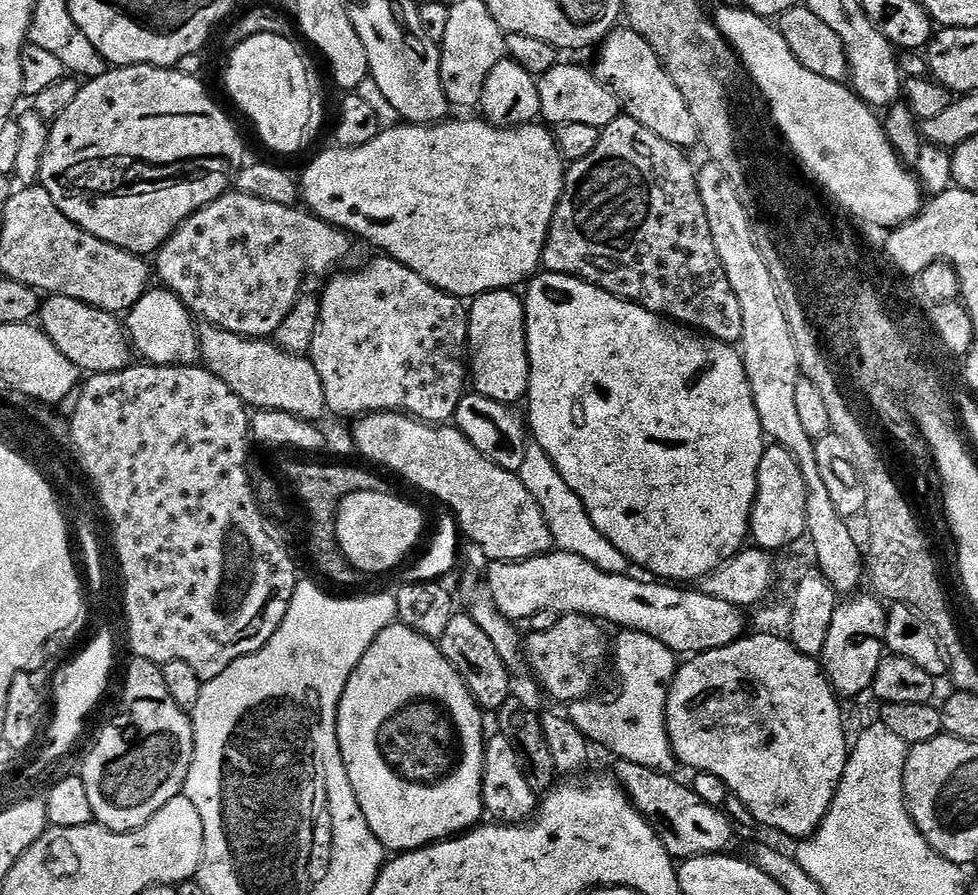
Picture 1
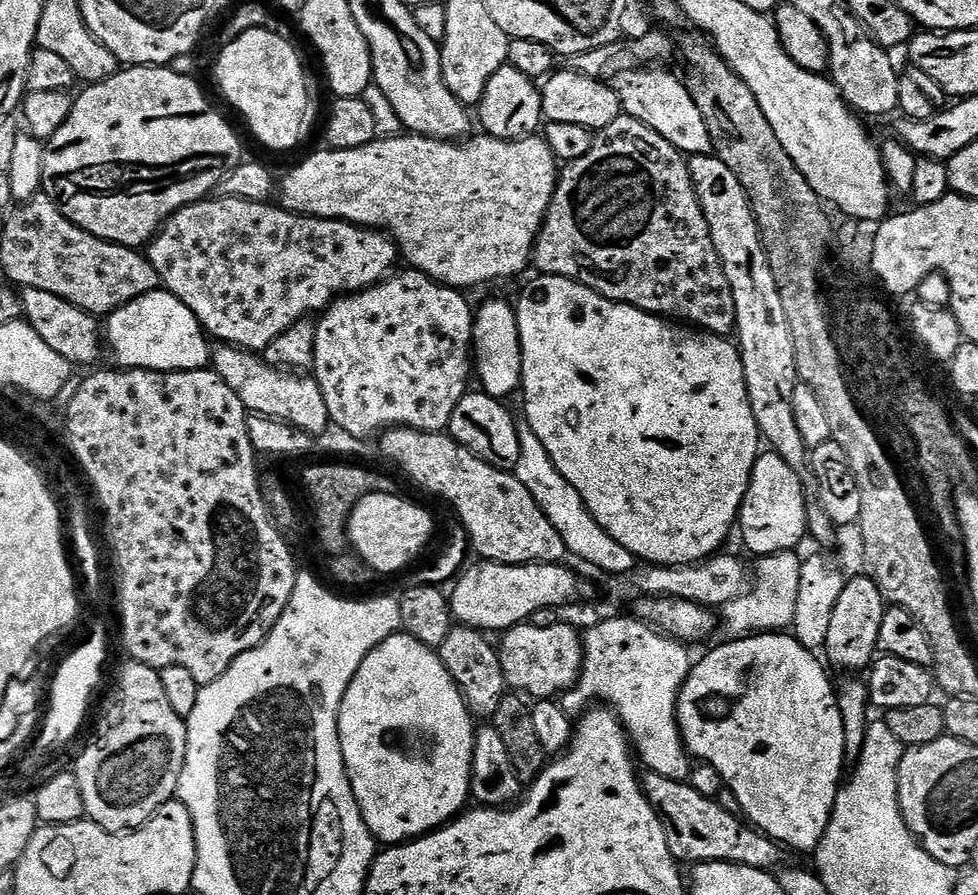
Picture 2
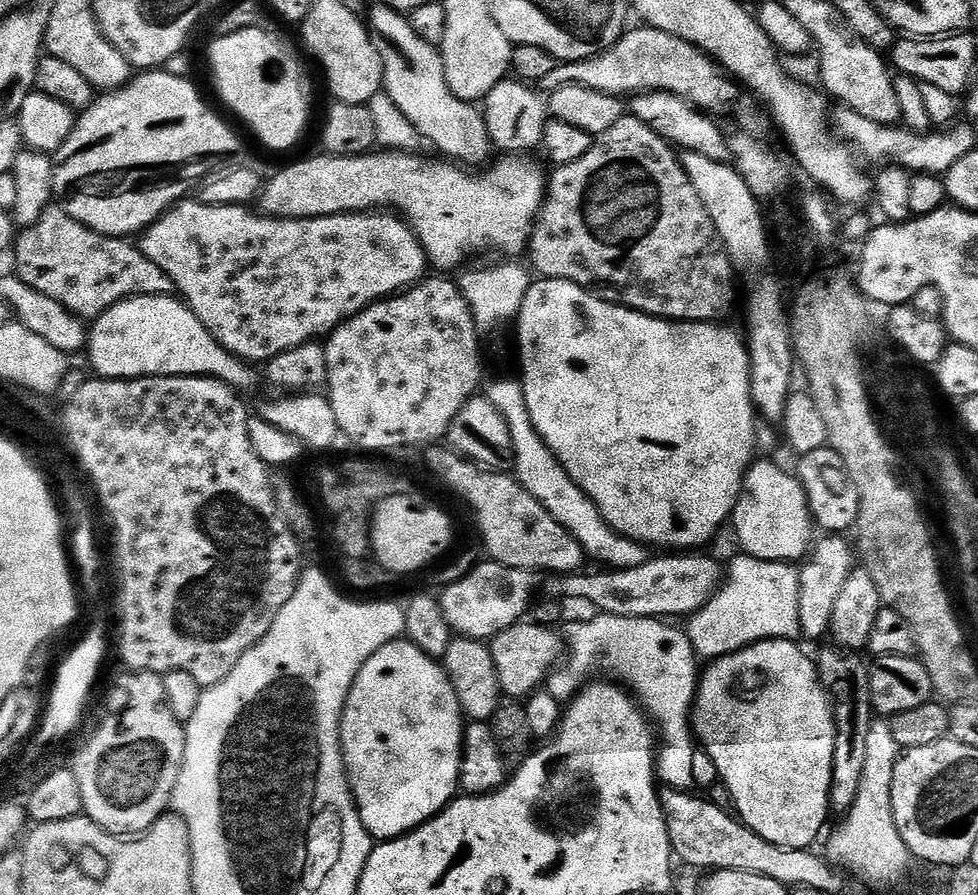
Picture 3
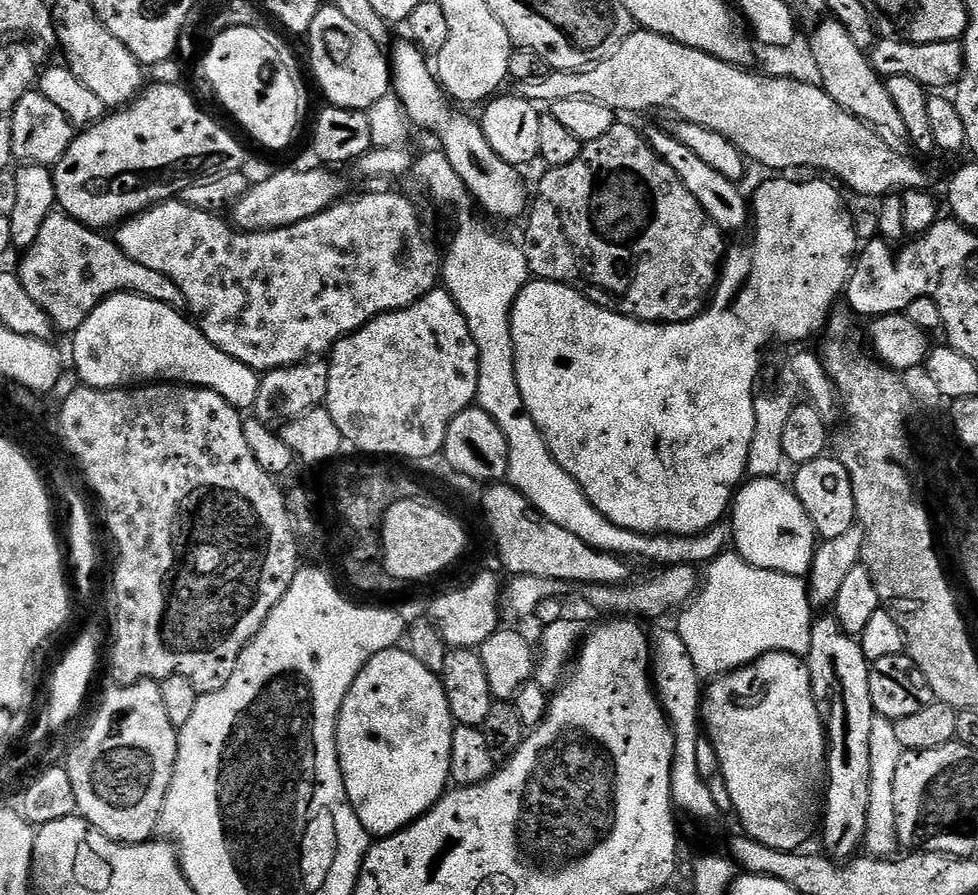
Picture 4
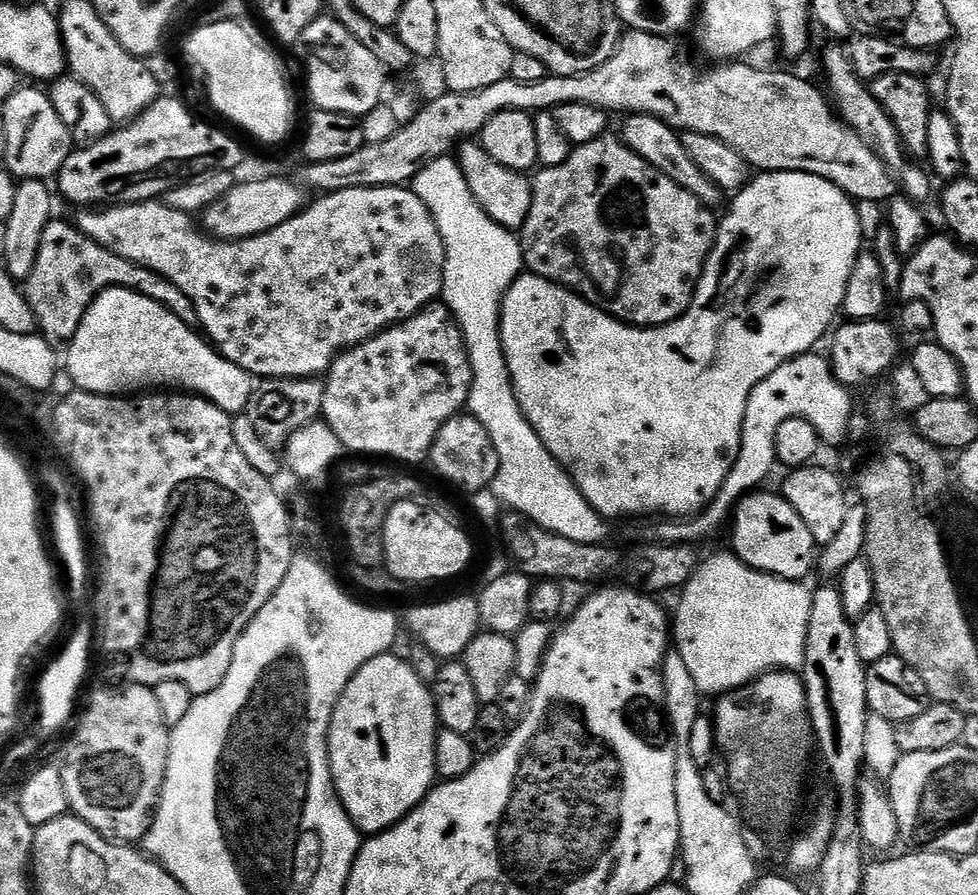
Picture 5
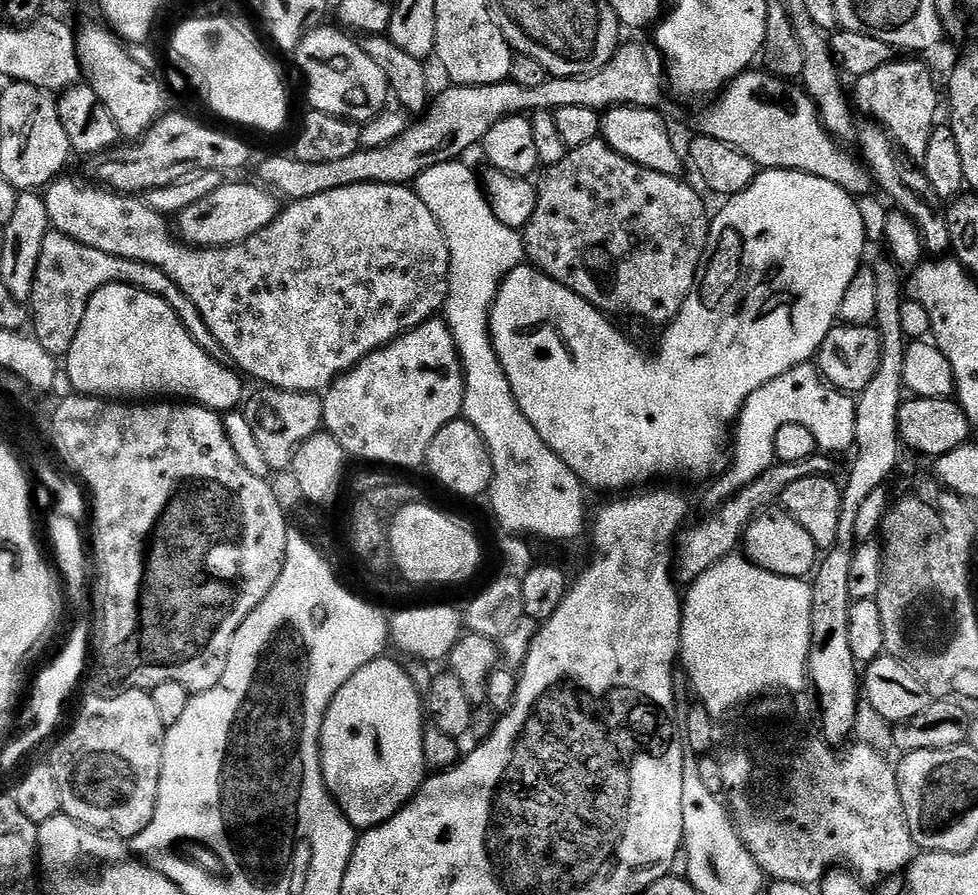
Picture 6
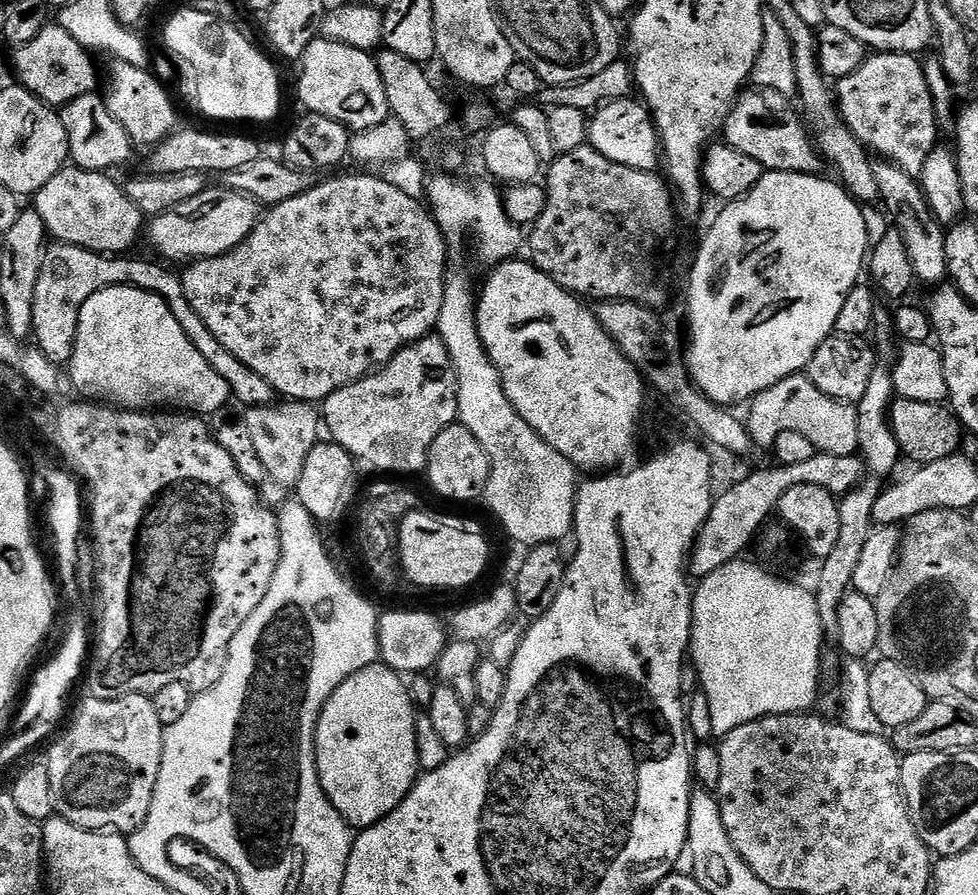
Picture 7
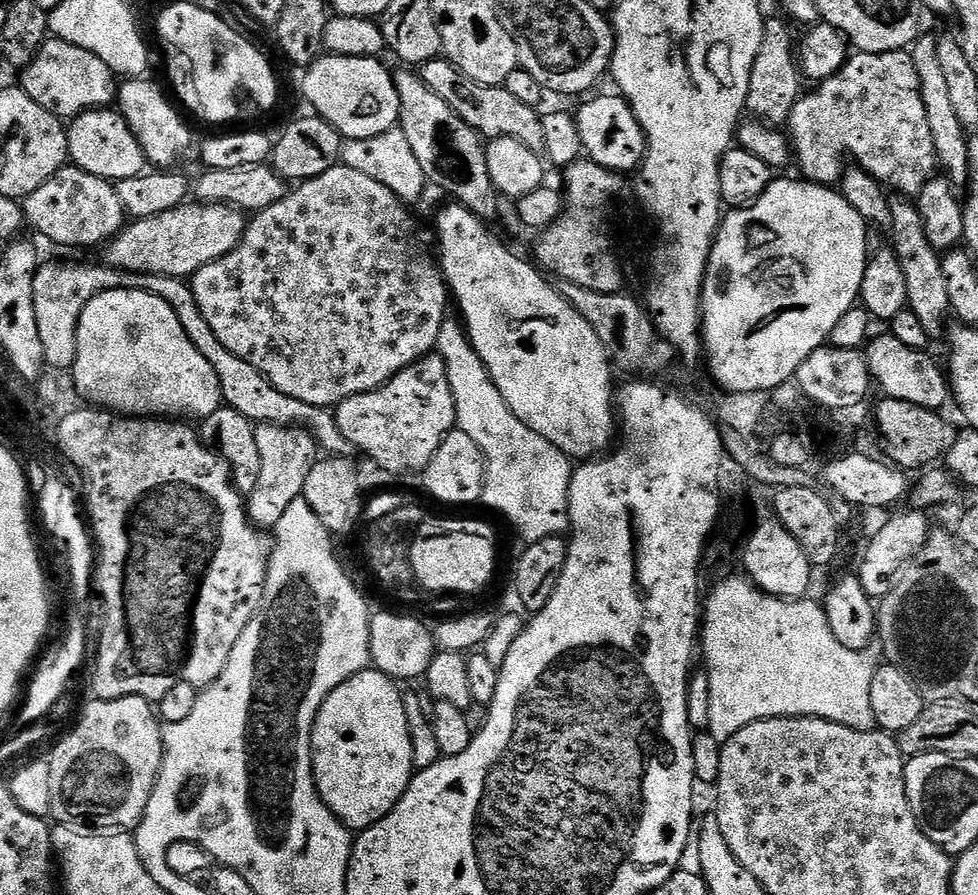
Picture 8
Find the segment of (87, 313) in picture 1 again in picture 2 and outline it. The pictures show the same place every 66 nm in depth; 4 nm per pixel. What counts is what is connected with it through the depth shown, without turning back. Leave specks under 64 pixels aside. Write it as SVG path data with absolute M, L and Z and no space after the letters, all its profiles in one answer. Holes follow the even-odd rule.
M23 289L20 301L24 307L23 319L36 331L38 338L46 342L46 346L54 349L54 354L62 354L62 358L66 358L66 362L73 366L99 362L100 348L102 352L102 324L97 317L46 290Z

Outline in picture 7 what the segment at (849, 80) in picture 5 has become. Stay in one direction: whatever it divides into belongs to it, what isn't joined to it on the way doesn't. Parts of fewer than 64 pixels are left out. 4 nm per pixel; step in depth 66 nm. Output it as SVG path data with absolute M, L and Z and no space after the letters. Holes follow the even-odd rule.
M879 158L873 159L872 169L878 181L879 203L884 204L885 210L892 215L891 223L902 234L902 242L906 242L906 254L910 254L910 266L914 268L917 281L927 286L943 285L948 274L944 241L946 232L931 212L917 177Z

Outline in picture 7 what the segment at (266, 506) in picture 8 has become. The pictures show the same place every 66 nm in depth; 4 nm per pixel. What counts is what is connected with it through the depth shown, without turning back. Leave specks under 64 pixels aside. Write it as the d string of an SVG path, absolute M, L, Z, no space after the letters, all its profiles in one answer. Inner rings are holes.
M285 399L284 404L273 402L271 404L258 404L249 407L243 413L246 422L246 431L250 434L258 453L258 459L262 461L264 471L264 482L259 485L258 491L260 499L269 506L279 506L286 503L295 493L298 486L298 478L302 478L302 470L306 466L306 458L310 455L310 450L314 450L316 444L322 440L322 412L315 403L307 400Z

